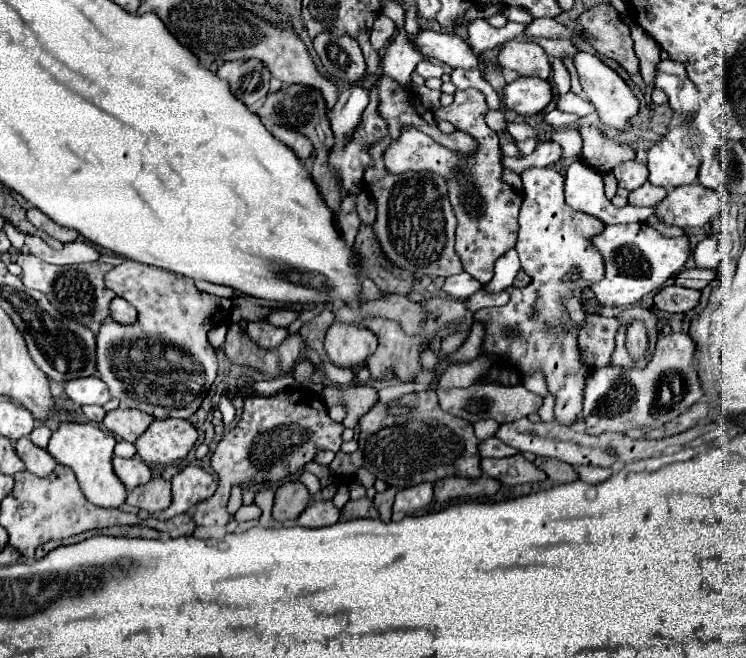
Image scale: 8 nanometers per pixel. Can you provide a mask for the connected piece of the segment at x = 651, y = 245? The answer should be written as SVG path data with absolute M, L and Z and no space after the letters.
M648 223L606 225L606 229L594 237L600 253L606 261L606 277L590 285L596 301L604 305L634 305L644 295L660 289L670 277L676 277L690 257L688 237L664 237Z

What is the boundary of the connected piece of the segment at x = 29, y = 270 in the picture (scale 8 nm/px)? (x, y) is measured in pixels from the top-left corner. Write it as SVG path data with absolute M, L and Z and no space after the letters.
M20 253L16 263L22 267L22 283L30 289L44 291L48 295L48 301L66 319L76 319L78 323L84 323L84 327L98 329L104 323L104 319L110 315L110 301L116 297L116 293L104 285L104 275L112 269L110 265L96 261L96 263L60 267L60 265L50 265L32 253Z

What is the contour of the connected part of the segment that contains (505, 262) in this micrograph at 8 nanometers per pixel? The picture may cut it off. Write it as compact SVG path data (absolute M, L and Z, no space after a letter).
M510 249L508 253L504 253L504 255L496 261L496 275L494 275L494 279L486 285L488 291L502 291L502 289L510 287L518 271L520 271L518 253L516 253L514 249Z

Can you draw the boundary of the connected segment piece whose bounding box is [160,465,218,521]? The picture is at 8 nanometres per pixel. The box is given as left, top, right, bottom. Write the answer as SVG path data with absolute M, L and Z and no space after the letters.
M188 465L172 477L172 505L160 513L160 519L172 519L174 515L190 511L196 503L214 495L218 479L202 467Z

